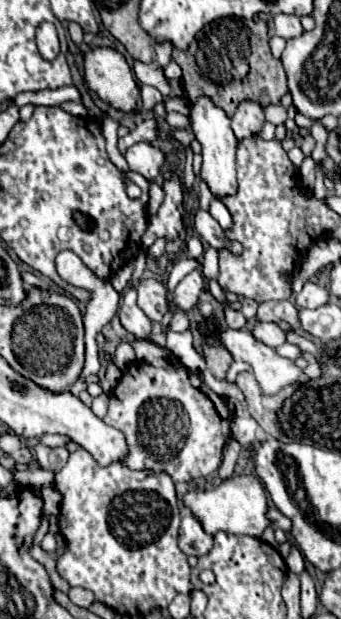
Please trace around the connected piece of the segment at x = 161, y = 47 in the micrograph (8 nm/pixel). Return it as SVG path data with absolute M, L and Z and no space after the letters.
M157 42L155 44L155 54L157 54L157 62L161 68L165 68L171 62L171 42Z

